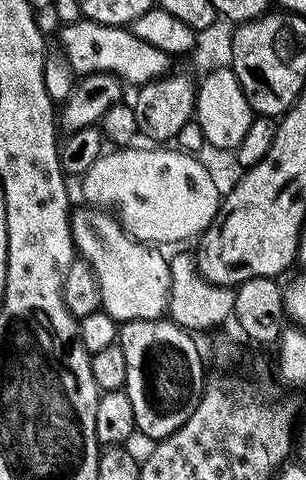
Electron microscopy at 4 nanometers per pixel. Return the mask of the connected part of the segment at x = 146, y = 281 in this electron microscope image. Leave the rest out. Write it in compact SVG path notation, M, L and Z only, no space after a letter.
M79 204L71 211L71 238L75 241L78 257L90 264L91 271L95 274L97 288L99 289L99 304L102 310L109 316L113 316L116 322L122 324L132 322L140 318L163 318L167 308L169 296L169 261L163 258L162 249L146 242L138 242L132 238L122 226L114 213L103 208L96 208L90 204Z

